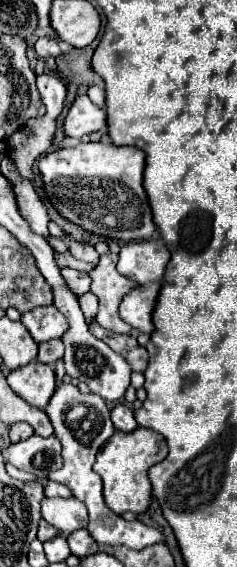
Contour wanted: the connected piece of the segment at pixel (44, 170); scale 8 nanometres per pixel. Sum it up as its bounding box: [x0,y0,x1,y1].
[39,142,157,240]

